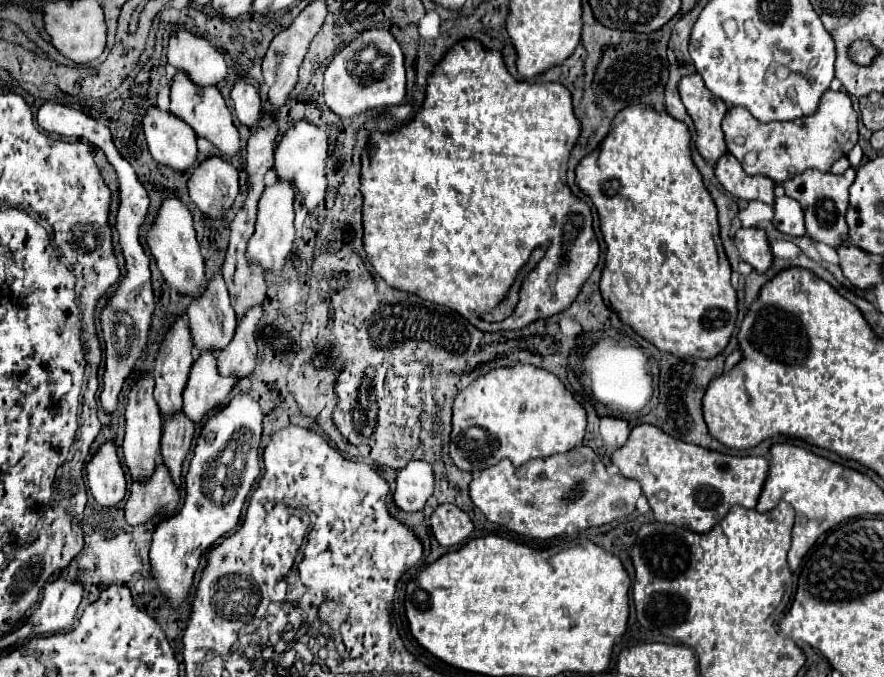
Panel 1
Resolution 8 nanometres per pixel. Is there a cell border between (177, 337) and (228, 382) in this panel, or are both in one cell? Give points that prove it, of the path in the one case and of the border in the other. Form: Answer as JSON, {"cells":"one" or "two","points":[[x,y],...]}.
{"cells":"two","points":[[182,412],[183,393],[185,392],[185,387],[187,386],[189,375],[193,363],[195,362],[196,355]]}

